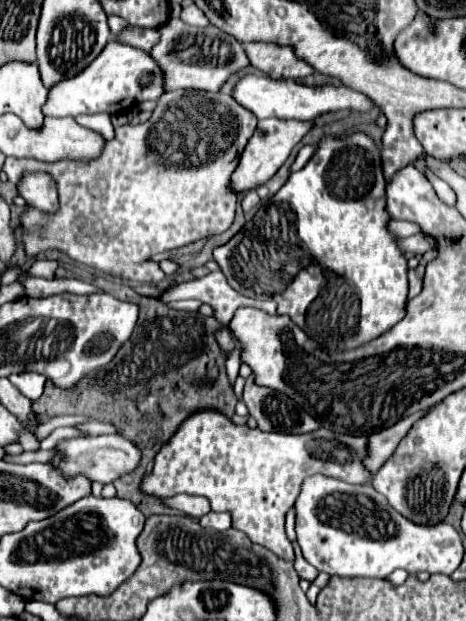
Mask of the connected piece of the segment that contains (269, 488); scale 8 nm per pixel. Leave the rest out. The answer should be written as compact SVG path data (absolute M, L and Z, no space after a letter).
M197 409L189 417L183 419L181 427L171 435L167 443L161 445L159 453L155 455L155 465L149 475L145 475L145 483L141 485L149 495L157 497L173 497L177 493L189 495L203 495L211 501L213 511L231 513L233 529L243 531L253 543L259 543L279 555L281 559L295 563L295 553L291 541L285 533L285 515L293 501L301 491L301 483L307 475L323 473L329 477L337 477L349 483L369 483L371 477L361 467L361 455L365 455L365 437L355 435L335 435L333 431L319 427L311 433L291 435L291 433L277 433L277 431L261 431L251 429L247 425L235 425L227 415L219 409Z

